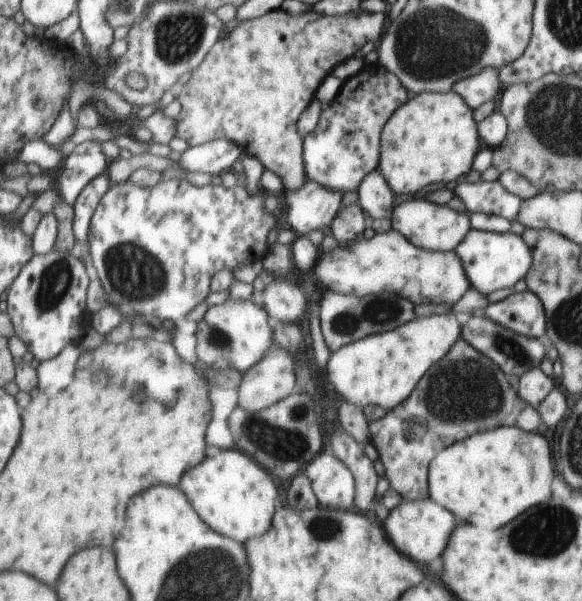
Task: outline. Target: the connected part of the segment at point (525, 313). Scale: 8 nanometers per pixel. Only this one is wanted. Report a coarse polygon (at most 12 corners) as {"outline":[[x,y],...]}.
{"outline":[[533,292],[489,303],[487,320],[529,338],[544,337]]}

